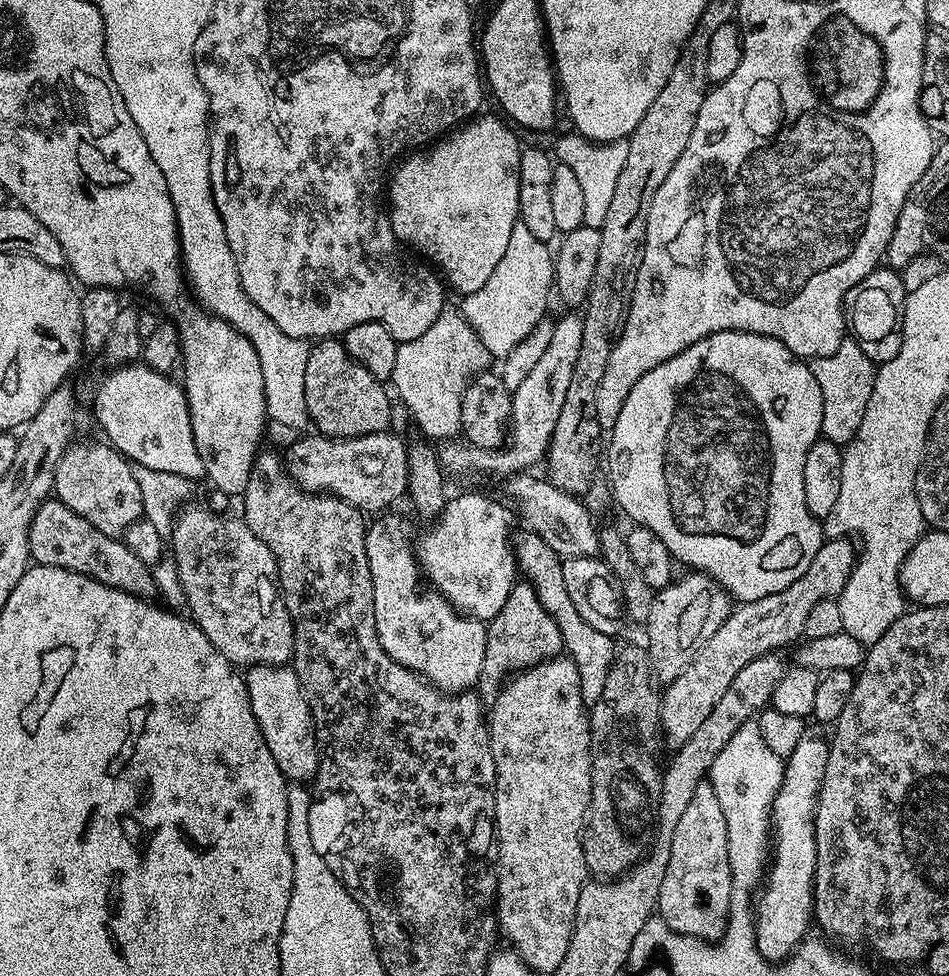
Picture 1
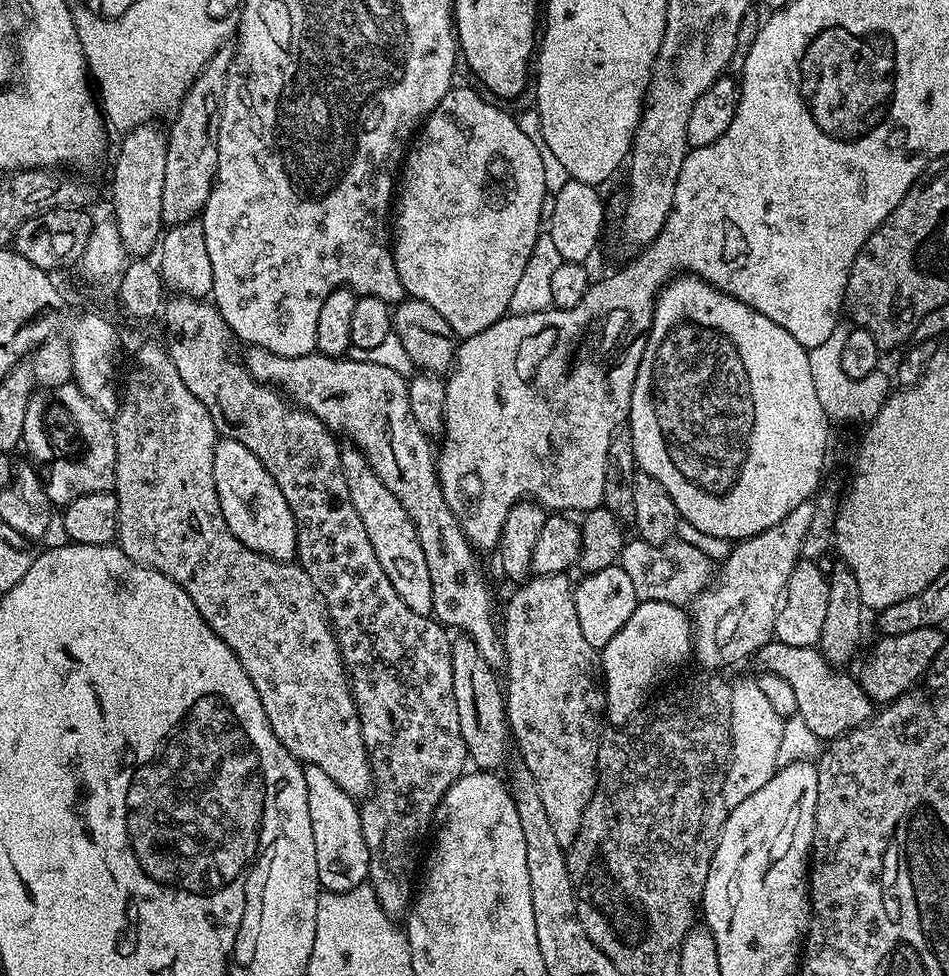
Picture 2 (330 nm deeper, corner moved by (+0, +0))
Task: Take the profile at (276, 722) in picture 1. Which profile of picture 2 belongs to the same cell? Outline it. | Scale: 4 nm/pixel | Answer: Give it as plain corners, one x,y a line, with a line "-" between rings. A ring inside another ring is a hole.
304,764
306,802
310,806
310,830
314,830
314,858
318,858
318,878
325,892
349,892
368,878
370,854
362,838
360,804
334,778
316,764

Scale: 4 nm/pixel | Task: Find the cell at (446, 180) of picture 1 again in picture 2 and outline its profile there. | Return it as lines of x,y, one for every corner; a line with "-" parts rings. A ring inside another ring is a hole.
453,86
449,90
446,98
438,102
435,110
420,125
414,143
407,149
402,171
398,176
398,191
394,196
394,235
390,243
398,278
411,299
430,302
430,306
434,306
434,310
438,310
438,314
446,318
453,334
460,338
478,334
486,330
486,326
494,326
494,322
505,319
510,298
522,279
522,270
526,270
526,262
530,262
534,242
542,235
542,202
550,195
544,163
538,155
538,146
534,146
534,142
530,142
530,138
526,138
526,134
518,130
518,122
513,113
503,112
499,103
488,100
483,100
472,88

